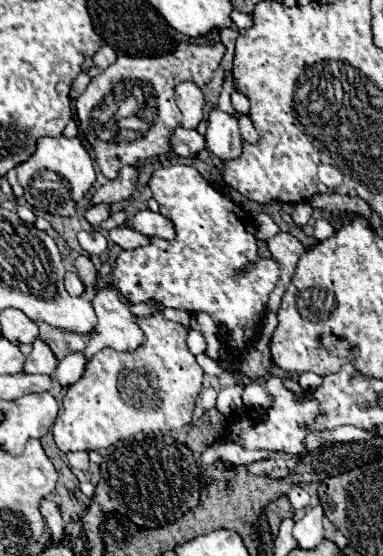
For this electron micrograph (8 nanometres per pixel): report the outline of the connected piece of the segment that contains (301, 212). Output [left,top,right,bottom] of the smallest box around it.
[292,202,313,226]

